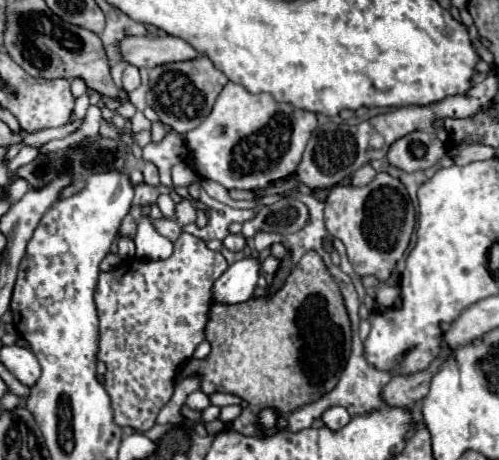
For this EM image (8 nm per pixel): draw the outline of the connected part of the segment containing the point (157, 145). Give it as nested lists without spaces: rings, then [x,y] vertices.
[[[168,130],[162,142],[150,142],[144,146],[144,160],[150,160],[160,174],[162,186],[172,188],[172,178],[170,170],[176,162],[188,158],[188,148],[184,142],[184,136],[178,134],[176,130]]]

